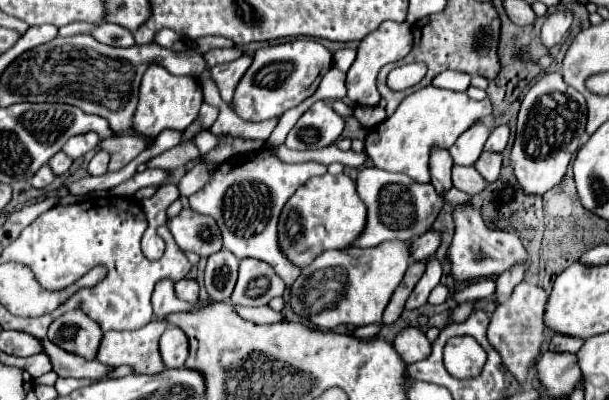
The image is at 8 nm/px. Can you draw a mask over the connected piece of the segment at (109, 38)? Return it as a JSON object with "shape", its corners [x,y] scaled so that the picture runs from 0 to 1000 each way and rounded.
{"shape":[[[169,60],[149,80],[149,90],[169,110],[182,115],[215,115],[215,80],[192,60]]]}

